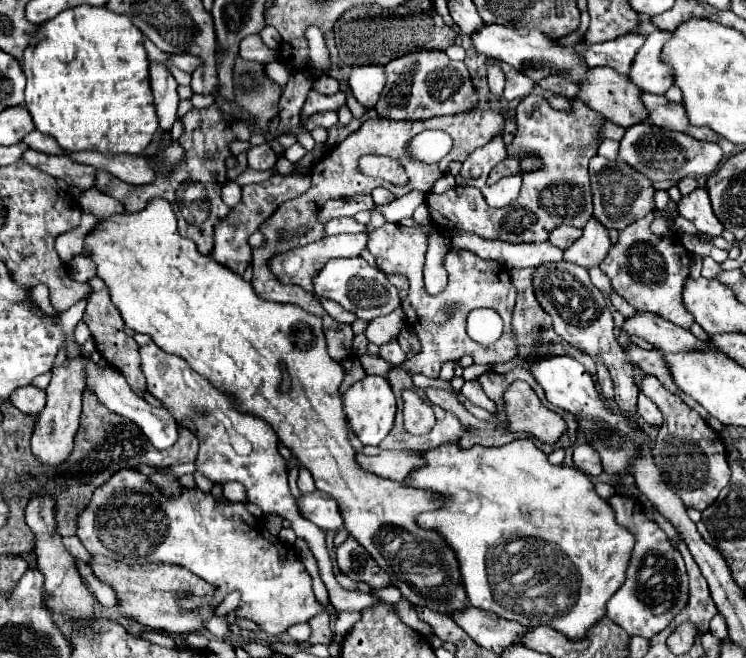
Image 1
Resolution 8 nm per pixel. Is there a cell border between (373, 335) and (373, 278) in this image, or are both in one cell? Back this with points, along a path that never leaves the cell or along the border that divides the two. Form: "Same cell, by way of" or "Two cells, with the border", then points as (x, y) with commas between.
Two cells, with the border (370, 322), (376, 320), (378, 317), (386, 316), (390, 313), (393, 313), (400, 306)

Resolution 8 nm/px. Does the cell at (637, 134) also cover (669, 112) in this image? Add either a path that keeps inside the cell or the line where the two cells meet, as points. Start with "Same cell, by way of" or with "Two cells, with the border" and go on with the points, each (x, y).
Two cells, with the border (645, 122), (653, 124), (655, 128), (665, 128), (665, 130), (685, 133), (686, 135), (690, 135), (690, 137), (694, 137), (694, 139), (718, 142)

